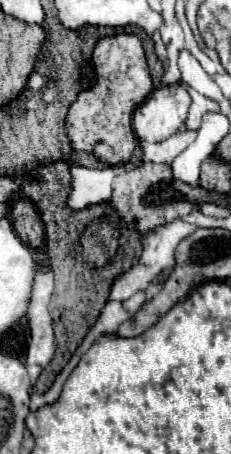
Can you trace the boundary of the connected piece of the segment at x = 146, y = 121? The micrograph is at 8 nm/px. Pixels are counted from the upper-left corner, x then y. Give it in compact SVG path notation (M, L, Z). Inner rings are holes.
M172 84L170 92L152 92L134 112L134 132L140 142L162 142L184 126L190 94L182 84Z

